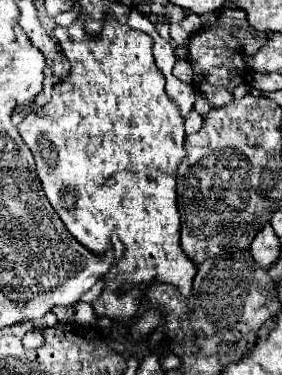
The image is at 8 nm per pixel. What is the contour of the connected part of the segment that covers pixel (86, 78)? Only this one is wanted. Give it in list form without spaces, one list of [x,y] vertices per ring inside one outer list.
[[[77,19],[67,29],[57,27],[53,39],[71,63],[71,73],[65,81],[55,85],[51,101],[37,115],[27,115],[17,129],[25,145],[33,151],[43,191],[67,231],[95,255],[105,255],[111,249],[111,237],[119,237],[125,247],[123,259],[113,263],[111,271],[103,275],[105,287],[91,303],[95,315],[121,323],[133,319],[151,283],[175,285],[181,295],[189,299],[189,309],[193,309],[191,281],[197,265],[191,263],[179,247],[179,211],[175,195],[177,167],[185,157],[183,117],[165,93],[165,77],[153,61],[153,39],[115,19],[107,19],[101,37],[87,35],[83,31],[83,21]]]

